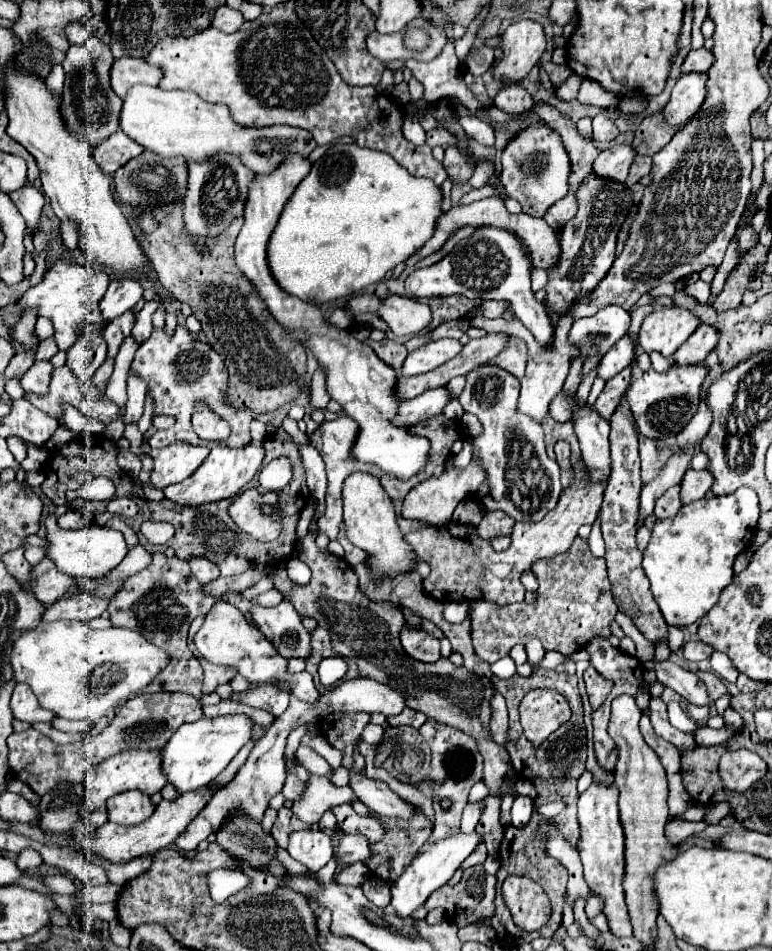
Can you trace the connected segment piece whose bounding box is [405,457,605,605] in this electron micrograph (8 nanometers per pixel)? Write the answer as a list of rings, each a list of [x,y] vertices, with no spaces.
[[[579,457],[573,465],[573,487],[561,491],[557,507],[549,511],[549,515],[545,515],[545,519],[539,523],[515,523],[511,533],[511,547],[503,553],[493,551],[493,547],[487,545],[471,525],[447,523],[445,527],[425,527],[417,533],[405,535],[405,541],[413,547],[415,555],[431,563],[431,573],[423,581],[423,589],[441,603],[487,599],[497,605],[509,605],[523,601],[525,587],[519,581],[521,571],[531,567],[531,563],[541,557],[565,553],[577,537],[577,529],[585,523],[593,525],[597,519],[603,491],[605,481],[593,483],[589,467],[585,467],[585,461]]]

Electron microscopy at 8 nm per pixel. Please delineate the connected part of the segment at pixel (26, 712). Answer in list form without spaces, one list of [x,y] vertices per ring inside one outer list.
[[[23,683],[15,685],[15,689],[13,689],[11,711],[13,711],[15,719],[27,721],[27,723],[35,723],[35,721],[47,721],[49,723],[55,717],[51,711],[47,711],[39,705],[37,697]]]

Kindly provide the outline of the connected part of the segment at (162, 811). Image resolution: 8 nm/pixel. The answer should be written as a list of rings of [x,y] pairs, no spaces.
[[[205,785],[197,791],[191,791],[187,795],[179,795],[177,799],[173,801],[167,801],[163,799],[155,813],[145,819],[143,823],[137,823],[137,825],[117,825],[117,823],[105,823],[101,825],[93,839],[85,845],[89,851],[113,861],[113,863],[123,863],[123,861],[129,861],[133,857],[141,857],[141,855],[147,855],[147,853],[155,853],[159,849],[165,849],[169,845],[175,843],[175,839],[179,835],[183,835],[189,827],[189,821],[193,821],[197,817],[197,811],[201,811],[201,807],[205,807],[205,803],[219,791],[219,785]]]

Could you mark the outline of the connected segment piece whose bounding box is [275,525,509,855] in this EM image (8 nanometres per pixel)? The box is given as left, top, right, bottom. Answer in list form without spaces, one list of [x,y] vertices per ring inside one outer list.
[[[313,525],[311,529],[313,529],[313,535],[303,537],[301,541],[298,541],[293,552],[296,556],[306,556],[307,565],[313,573],[311,581],[305,587],[295,587],[285,575],[285,579],[277,577],[275,587],[285,597],[291,595],[293,607],[297,609],[299,615],[313,617],[321,627],[329,631],[333,651],[341,657],[353,659],[359,667],[361,677],[375,679],[379,683],[385,683],[401,691],[407,699],[407,707],[425,713],[429,719],[461,729],[467,735],[473,735],[473,739],[477,739],[479,751],[485,759],[483,783],[489,789],[489,795],[481,801],[483,809],[481,809],[481,819],[477,823],[477,833],[485,839],[489,855],[495,855],[503,839],[503,827],[499,823],[499,813],[501,813],[499,787],[509,769],[509,753],[505,747],[493,743],[491,731],[489,731],[489,719],[491,719],[489,697],[497,693],[497,689],[493,687],[493,681],[489,677],[481,677],[477,673],[467,671],[465,665],[455,667],[447,657],[441,657],[437,663],[421,663],[405,655],[399,643],[399,631],[405,623],[401,607],[391,601],[367,599],[363,591],[359,589],[359,579],[355,571],[349,567],[349,563],[343,557],[339,559],[331,553],[319,553],[315,545],[317,527]]]

